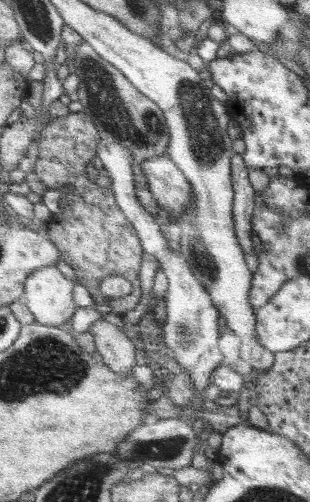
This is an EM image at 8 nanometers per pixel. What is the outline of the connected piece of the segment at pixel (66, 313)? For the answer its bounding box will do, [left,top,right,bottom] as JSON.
[25,266,77,326]

